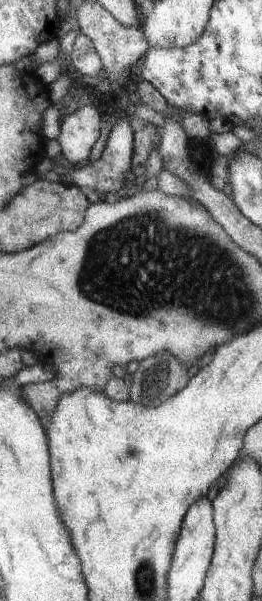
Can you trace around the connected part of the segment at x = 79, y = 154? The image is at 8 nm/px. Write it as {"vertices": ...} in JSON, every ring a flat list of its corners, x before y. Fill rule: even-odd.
{"vertices":[[87,105,76,109,60,123,57,141,62,154,75,165,85,163,102,136,102,114,96,106]]}

